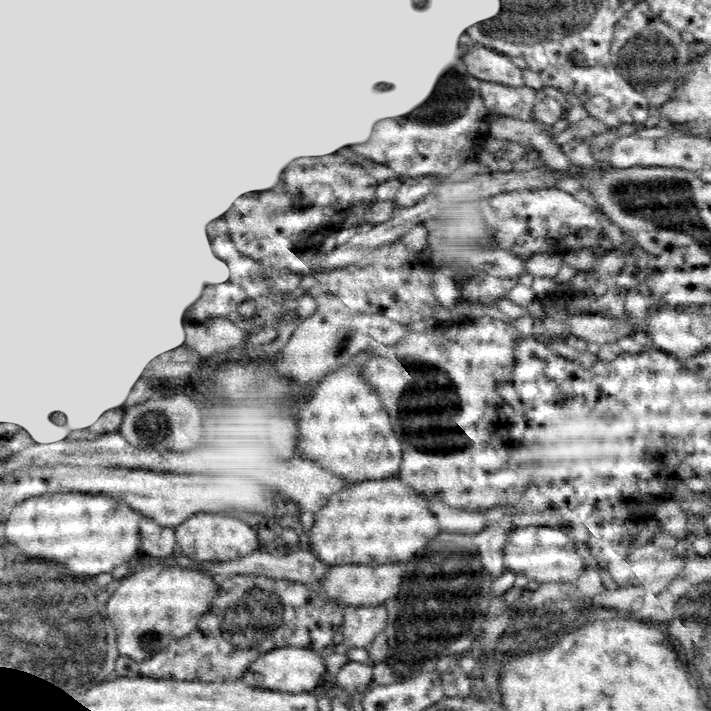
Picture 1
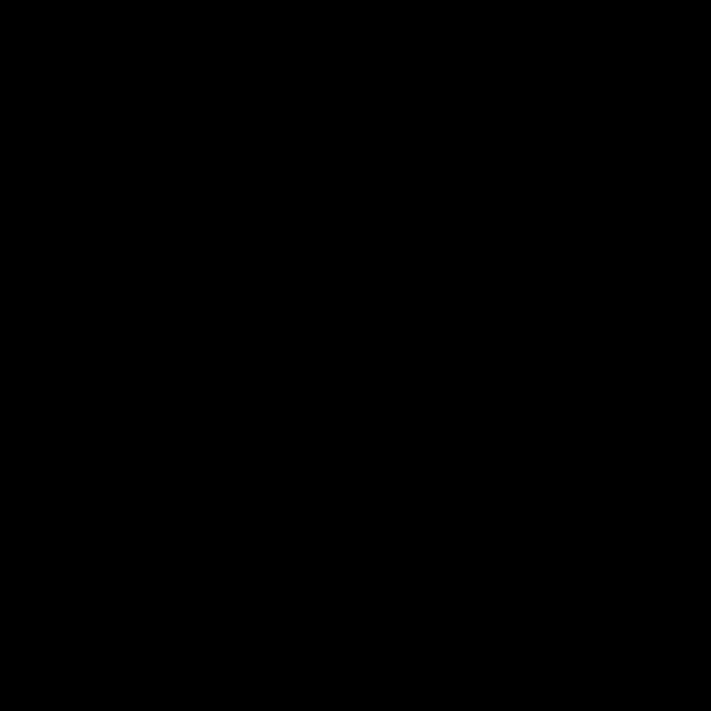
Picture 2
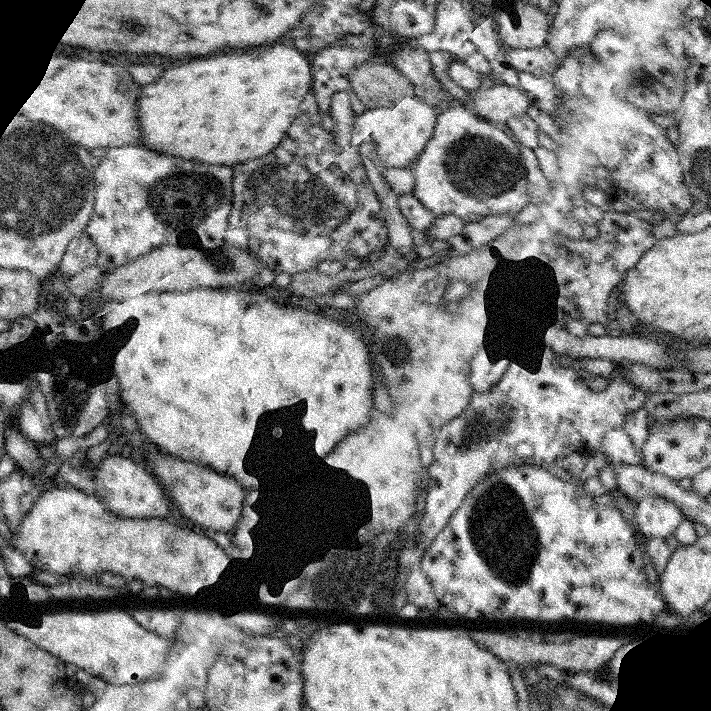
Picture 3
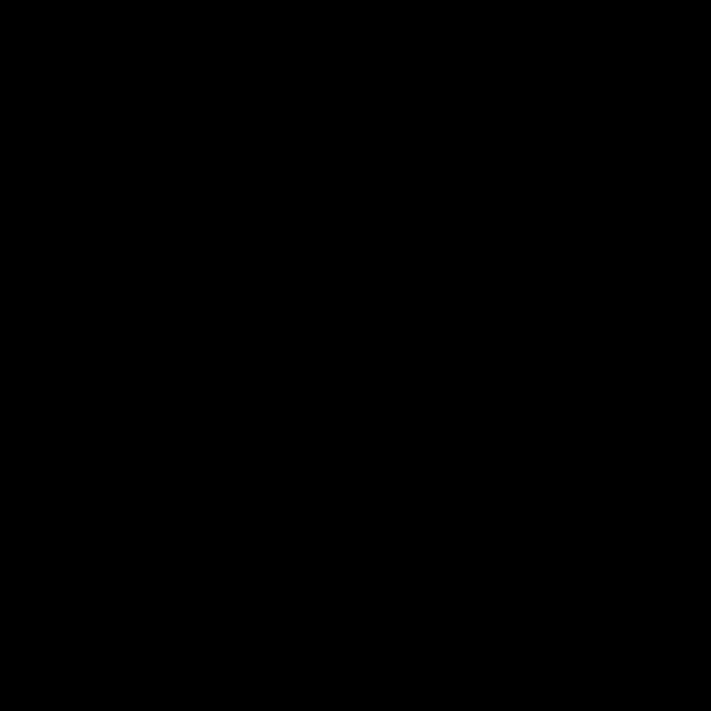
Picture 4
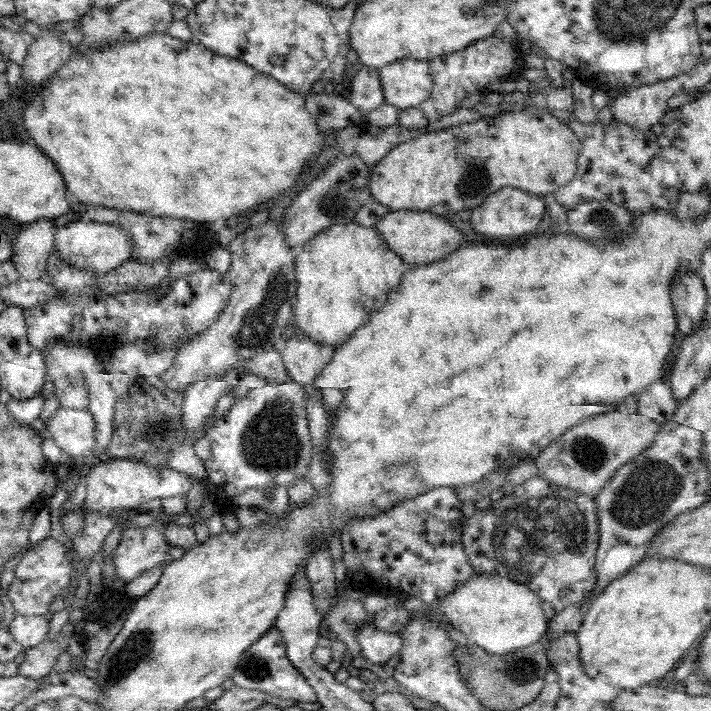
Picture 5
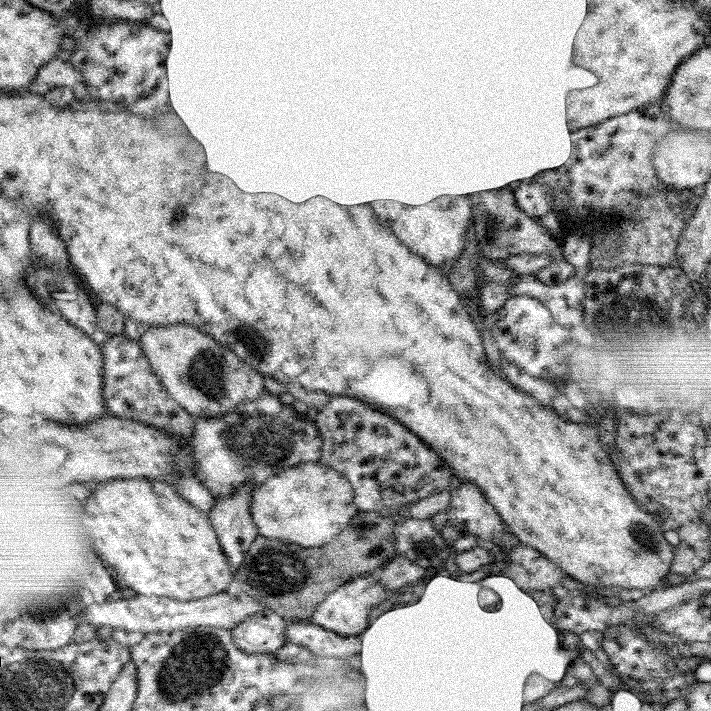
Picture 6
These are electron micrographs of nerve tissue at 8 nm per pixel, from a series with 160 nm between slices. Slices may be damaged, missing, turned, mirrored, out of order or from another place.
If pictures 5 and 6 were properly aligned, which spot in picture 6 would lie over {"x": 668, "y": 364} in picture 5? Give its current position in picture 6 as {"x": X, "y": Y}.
{"x": 83, "y": 275}

